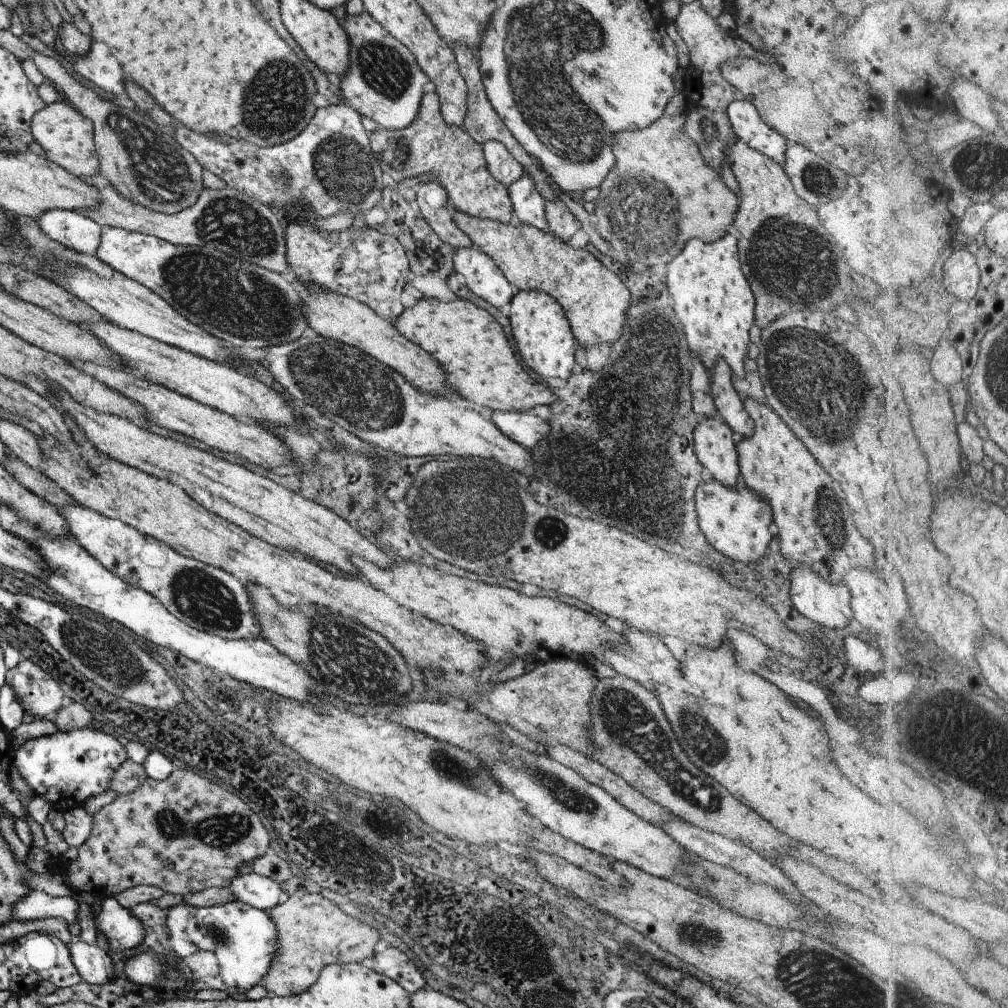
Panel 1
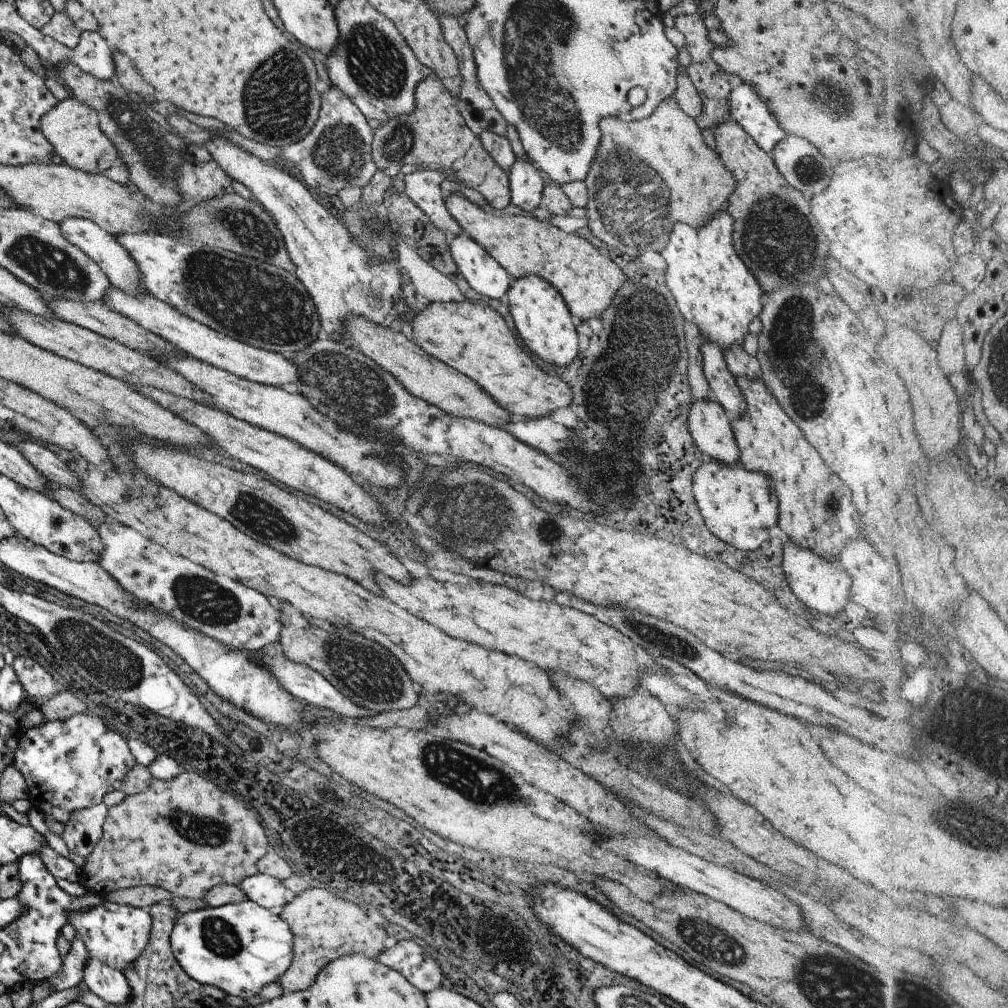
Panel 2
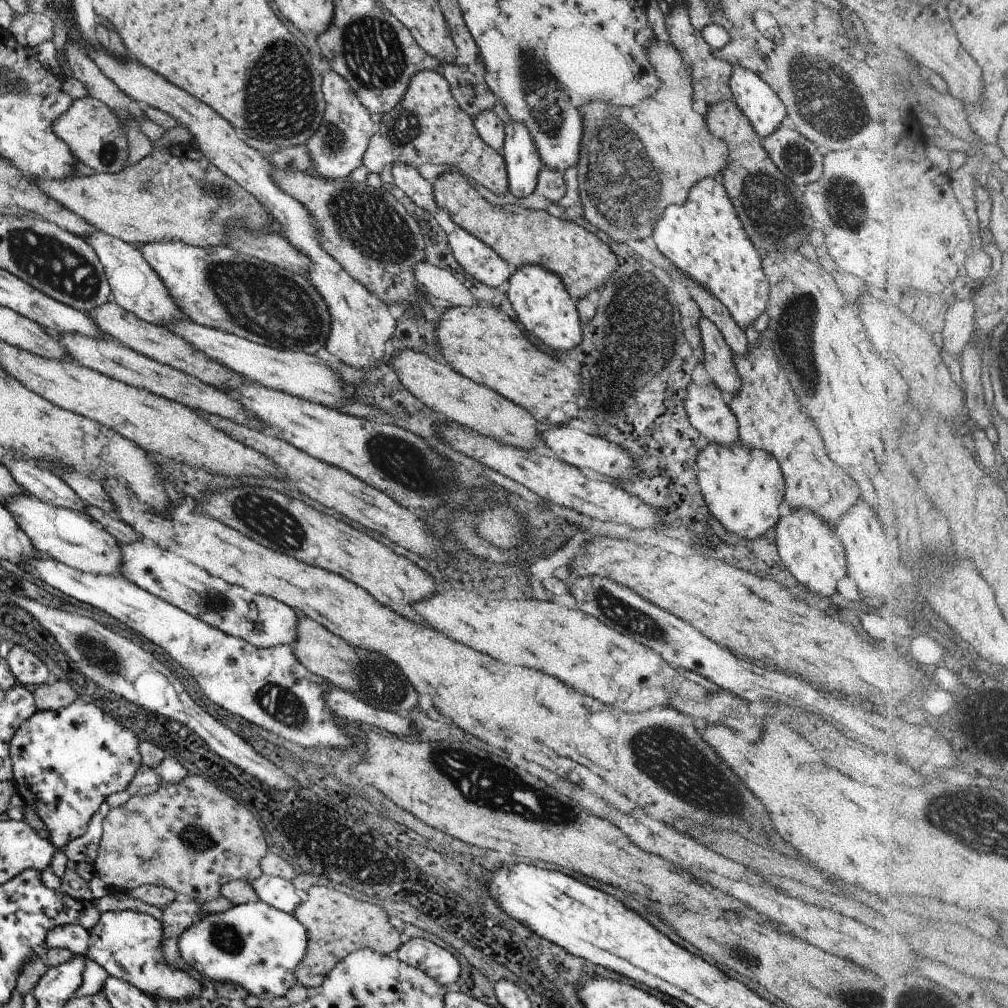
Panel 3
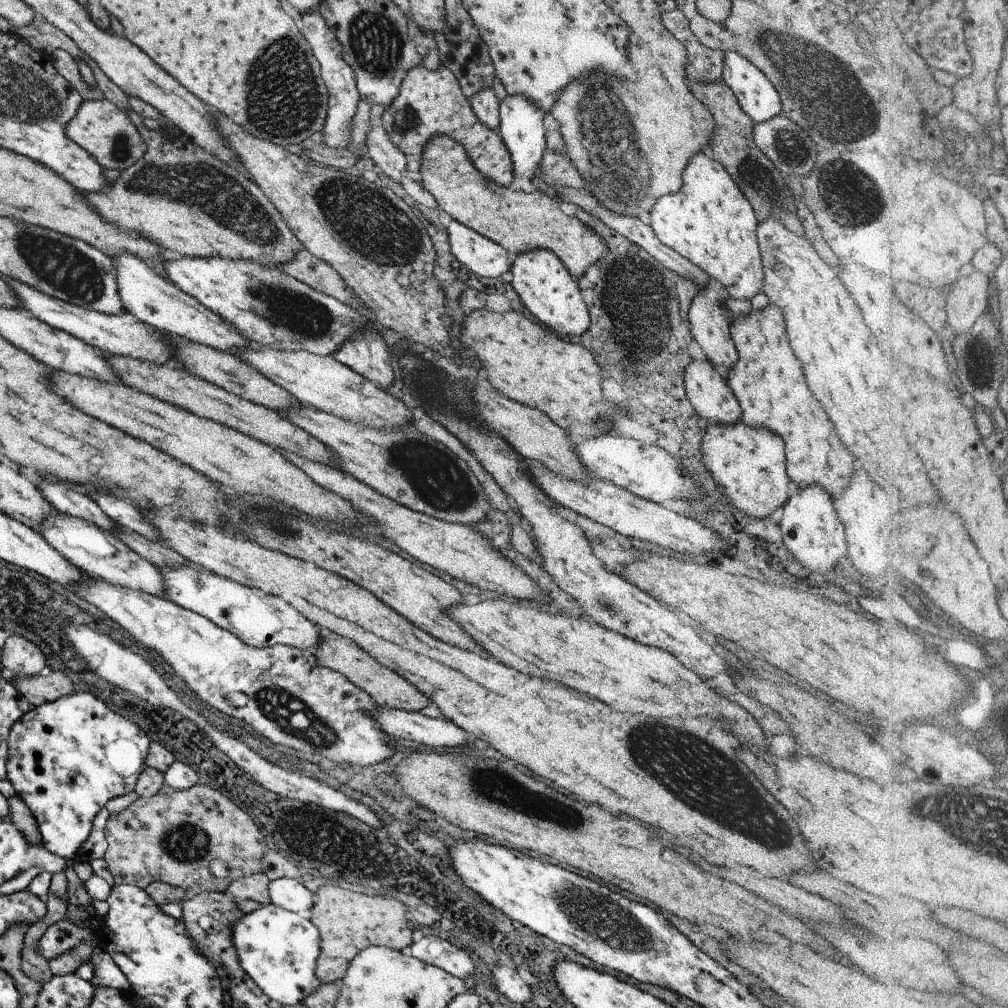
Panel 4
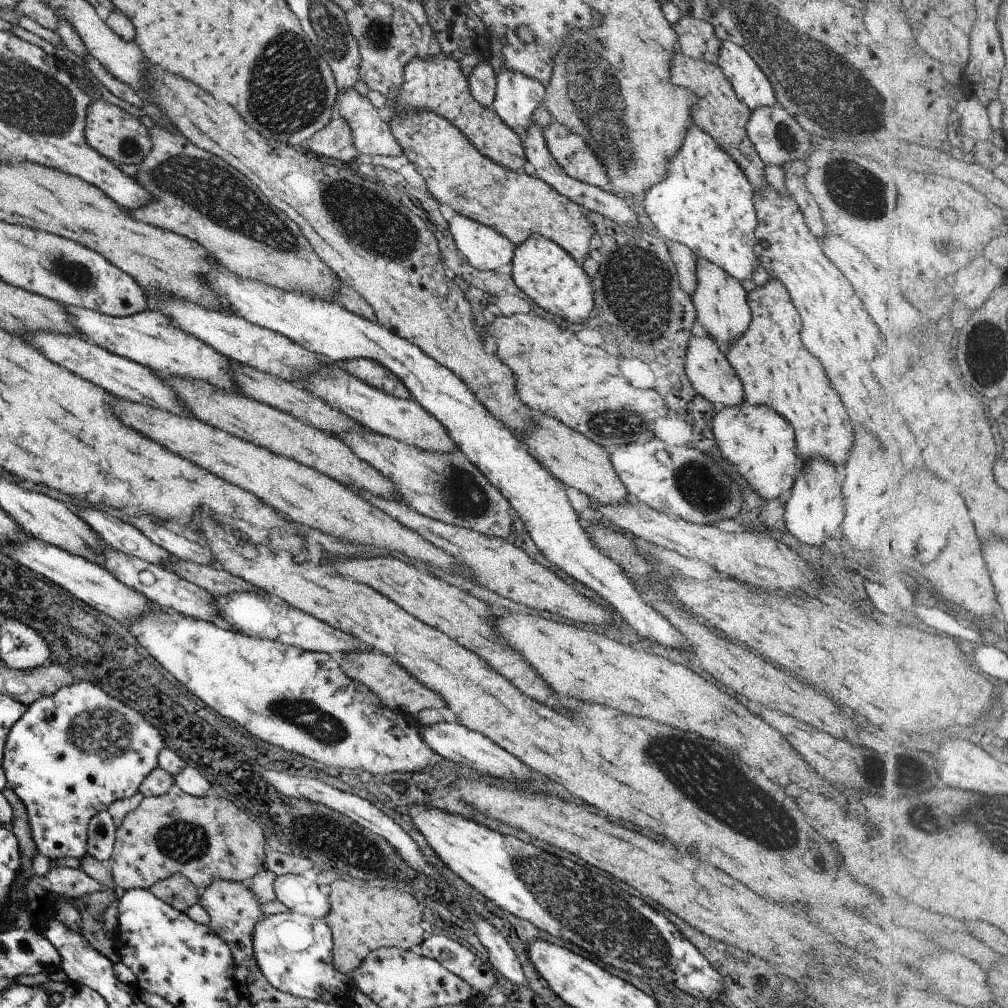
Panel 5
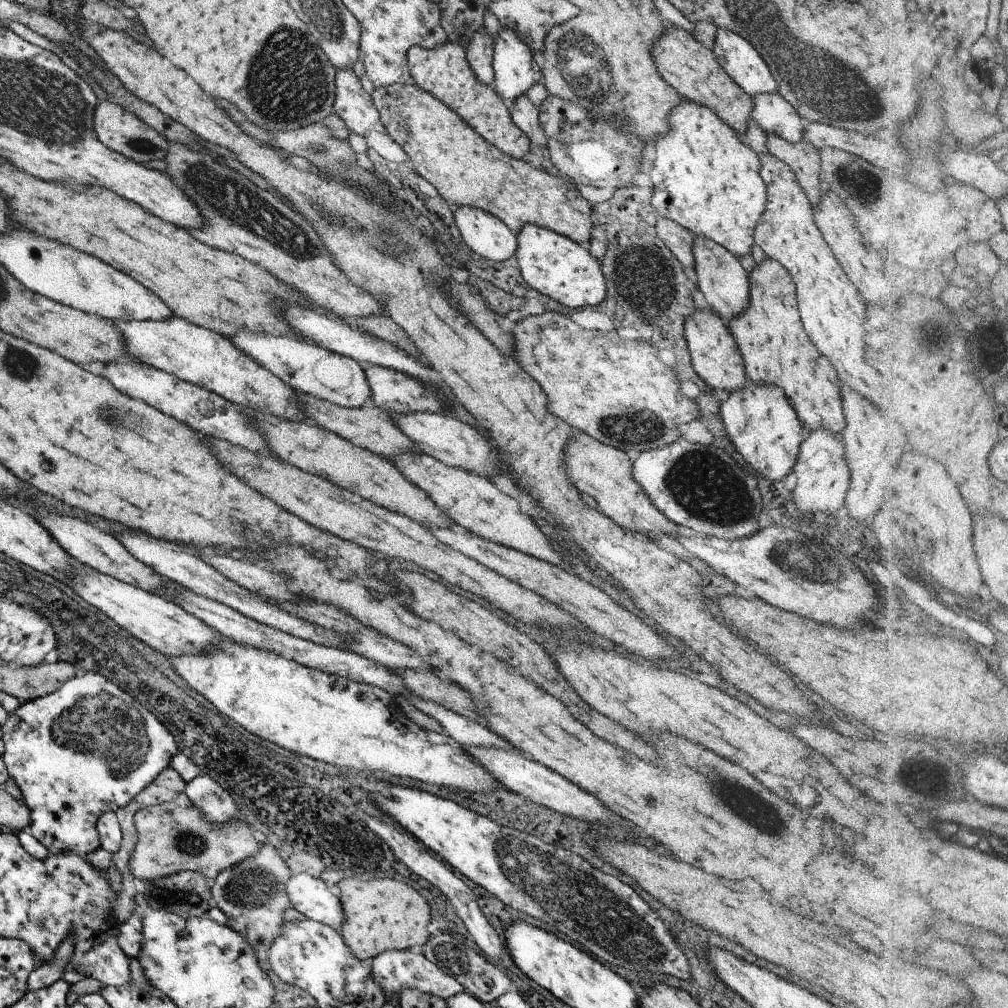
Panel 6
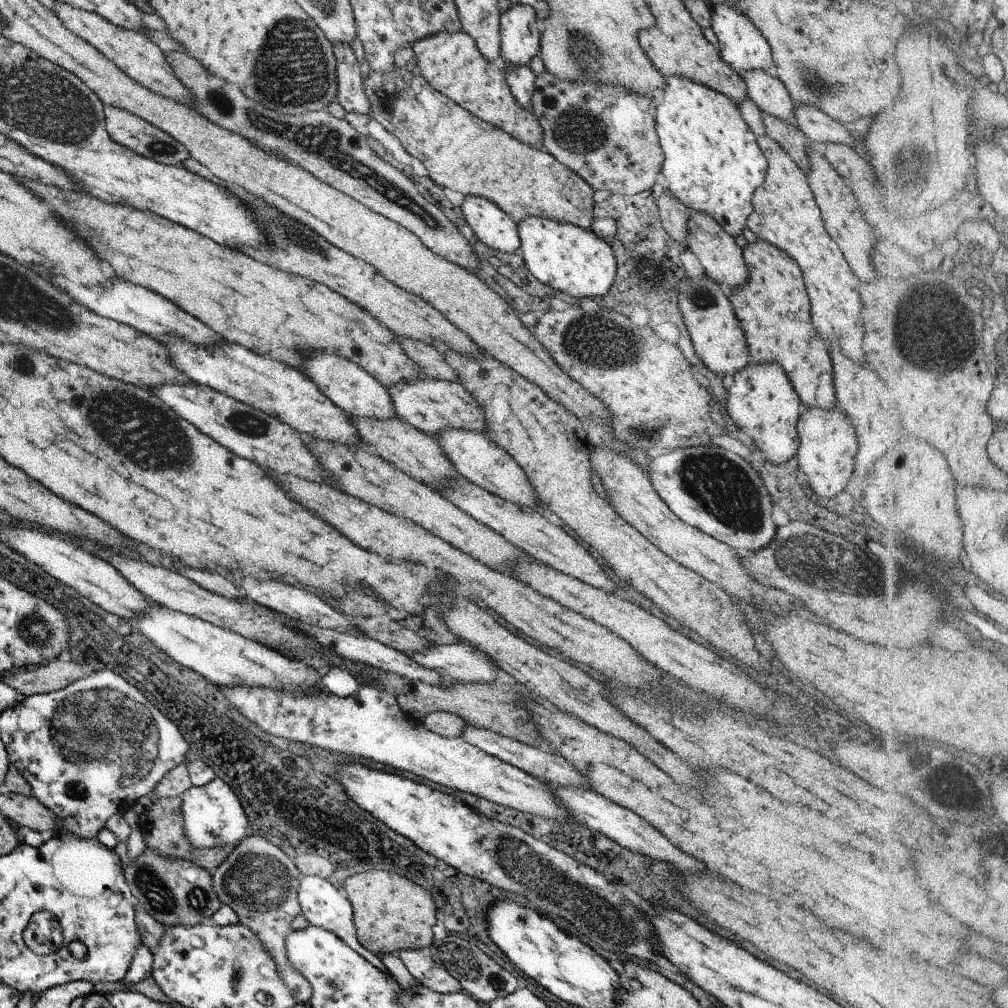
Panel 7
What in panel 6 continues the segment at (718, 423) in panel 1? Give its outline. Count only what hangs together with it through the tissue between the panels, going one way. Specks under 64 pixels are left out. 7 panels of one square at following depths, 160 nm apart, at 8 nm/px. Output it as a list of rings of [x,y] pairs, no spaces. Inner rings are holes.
[[[697,310],[685,318],[683,337],[690,357],[690,366],[694,374],[711,390],[721,396],[741,389],[747,383],[744,365],[734,339],[731,337],[727,324],[709,310]]]

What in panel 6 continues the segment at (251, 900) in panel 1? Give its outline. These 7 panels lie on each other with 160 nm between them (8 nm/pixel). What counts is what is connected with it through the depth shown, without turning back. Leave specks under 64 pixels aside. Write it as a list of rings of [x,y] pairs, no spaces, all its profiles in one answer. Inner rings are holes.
[[[307,873],[293,874],[284,883],[284,890],[291,908],[311,921],[340,932],[344,922],[341,904],[318,876]]]

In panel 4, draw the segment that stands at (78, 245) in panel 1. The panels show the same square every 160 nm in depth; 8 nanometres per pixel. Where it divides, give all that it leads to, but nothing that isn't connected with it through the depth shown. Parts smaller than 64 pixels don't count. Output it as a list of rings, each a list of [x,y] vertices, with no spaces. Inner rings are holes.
[[[123,253],[113,259],[113,264],[116,268],[116,285],[123,310],[132,314],[138,321],[175,338],[210,346],[233,355],[246,347],[255,346],[255,342],[248,341],[237,329],[228,326],[221,317],[206,309],[200,302],[196,302],[192,296],[178,289],[171,281],[155,274],[137,256]]]

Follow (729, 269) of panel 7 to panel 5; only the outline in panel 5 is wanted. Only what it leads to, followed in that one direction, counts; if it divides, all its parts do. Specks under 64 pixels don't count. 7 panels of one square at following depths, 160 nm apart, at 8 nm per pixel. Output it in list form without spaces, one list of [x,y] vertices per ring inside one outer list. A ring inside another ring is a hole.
[[[705,259],[696,260],[696,287],[692,294],[692,305],[696,318],[719,347],[727,348],[736,338],[739,338],[750,321],[750,308],[747,304],[746,292],[741,283],[730,277],[720,266]]]

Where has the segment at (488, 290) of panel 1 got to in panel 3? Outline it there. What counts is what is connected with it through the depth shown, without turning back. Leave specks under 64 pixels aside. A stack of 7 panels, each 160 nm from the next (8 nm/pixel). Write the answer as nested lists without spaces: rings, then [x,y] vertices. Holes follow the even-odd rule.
[[[455,227],[447,234],[449,249],[459,267],[475,280],[496,287],[503,284],[511,275],[506,261],[503,261],[494,250],[469,234],[461,227]]]

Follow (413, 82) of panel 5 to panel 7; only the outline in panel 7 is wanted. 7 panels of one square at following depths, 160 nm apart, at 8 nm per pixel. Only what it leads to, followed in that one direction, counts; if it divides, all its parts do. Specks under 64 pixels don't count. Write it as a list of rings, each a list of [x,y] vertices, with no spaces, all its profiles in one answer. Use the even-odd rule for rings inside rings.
[[[461,29],[456,32],[437,32],[437,34],[431,34],[427,38],[423,38],[416,41],[412,46],[413,58],[416,62],[417,74],[421,76],[433,88],[437,90],[439,94],[443,94],[446,98],[449,98],[458,106],[461,106],[463,110],[467,110],[469,114],[472,114],[475,118],[479,118],[481,122],[487,122],[491,126],[495,126],[497,130],[503,130],[505,134],[509,134],[511,138],[515,138],[519,144],[527,144],[527,146],[538,146],[542,141],[542,130],[535,120],[535,116],[525,108],[521,108],[513,96],[509,92],[507,82],[504,78],[504,72],[502,71],[499,63],[490,60],[487,62],[479,50],[475,47],[475,42],[469,38],[467,34]]]

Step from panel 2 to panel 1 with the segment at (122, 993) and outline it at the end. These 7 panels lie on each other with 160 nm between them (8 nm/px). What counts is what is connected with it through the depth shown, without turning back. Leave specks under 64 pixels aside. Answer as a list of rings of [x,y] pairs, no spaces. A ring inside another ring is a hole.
[[[73,938],[66,947],[75,970],[87,984],[103,984],[114,976],[113,963],[107,950],[97,944],[81,942],[79,938]]]

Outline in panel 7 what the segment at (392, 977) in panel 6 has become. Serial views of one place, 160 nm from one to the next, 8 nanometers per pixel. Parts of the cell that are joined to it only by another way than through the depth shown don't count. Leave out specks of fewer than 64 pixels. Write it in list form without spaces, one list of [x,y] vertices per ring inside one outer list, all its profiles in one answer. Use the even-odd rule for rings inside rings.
[[[403,949],[399,951],[398,958],[418,985],[433,990],[435,994],[462,991],[455,978],[451,978],[441,966],[437,966],[431,958],[425,956],[419,949]]]

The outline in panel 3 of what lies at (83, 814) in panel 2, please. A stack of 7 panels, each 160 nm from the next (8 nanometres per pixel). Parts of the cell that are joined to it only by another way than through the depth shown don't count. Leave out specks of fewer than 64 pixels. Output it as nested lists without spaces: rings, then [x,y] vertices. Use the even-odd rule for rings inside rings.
[[[103,801],[98,806],[95,814],[89,819],[85,834],[67,842],[62,848],[62,853],[67,859],[75,863],[91,863],[94,860],[102,835],[102,820],[108,810],[107,803]]]

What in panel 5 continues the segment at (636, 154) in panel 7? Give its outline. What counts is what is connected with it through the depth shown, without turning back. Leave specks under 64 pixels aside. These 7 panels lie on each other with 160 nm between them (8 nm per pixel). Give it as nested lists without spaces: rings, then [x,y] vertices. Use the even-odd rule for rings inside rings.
[[[551,118],[542,135],[547,150],[567,176],[596,187],[608,182],[602,162],[578,134]]]

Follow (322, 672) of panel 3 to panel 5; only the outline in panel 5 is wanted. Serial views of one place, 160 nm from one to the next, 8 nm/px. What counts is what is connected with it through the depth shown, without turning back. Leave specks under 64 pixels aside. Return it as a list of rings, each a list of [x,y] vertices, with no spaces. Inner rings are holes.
[[[355,652],[348,655],[337,655],[338,665],[345,676],[362,682],[381,701],[382,705],[390,709],[398,709],[405,714],[415,714],[421,709],[437,709],[444,706],[444,700],[431,689],[414,679],[402,666],[393,659],[379,652]]]

